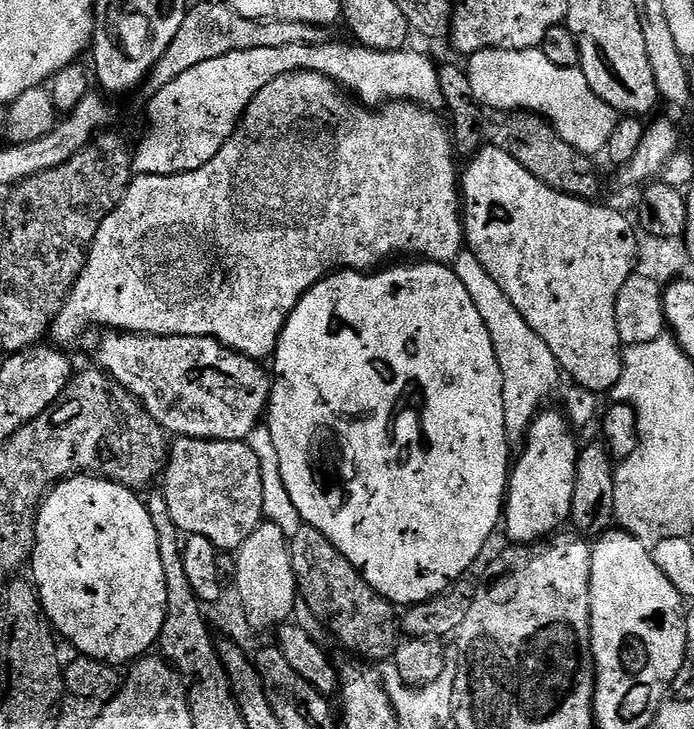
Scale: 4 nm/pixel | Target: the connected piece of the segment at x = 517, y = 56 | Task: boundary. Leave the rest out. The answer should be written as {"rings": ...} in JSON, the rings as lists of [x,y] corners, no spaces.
{"rings":[[[489,48],[487,52],[474,52],[467,57],[467,76],[470,89],[473,90],[473,98],[479,101],[485,109],[510,108],[521,113],[536,113],[555,128],[557,134],[578,151],[587,154],[594,152],[603,153],[608,147],[611,135],[614,134],[618,123],[618,113],[594,90],[590,90],[590,82],[586,82],[583,72],[579,67],[563,68],[555,64],[550,57],[540,48],[527,48],[526,50],[502,50],[501,48]]]}

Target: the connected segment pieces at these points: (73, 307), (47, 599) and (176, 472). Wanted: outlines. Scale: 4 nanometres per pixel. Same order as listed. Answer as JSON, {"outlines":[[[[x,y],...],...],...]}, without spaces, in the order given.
{"outlines":[[[[301,70],[274,78],[274,82],[262,86],[262,90],[254,94],[234,134],[230,134],[222,150],[218,150],[218,154],[206,162],[206,166],[186,174],[137,175],[133,179],[122,202],[105,218],[98,234],[92,239],[88,261],[65,298],[64,309],[52,321],[50,336],[57,340],[53,340],[57,345],[72,344],[91,324],[97,324],[100,330],[138,332],[146,336],[205,336],[252,360],[263,361],[264,356],[271,357],[275,353],[280,331],[284,329],[284,323],[296,308],[297,302],[326,274],[337,270],[376,270],[396,255],[451,265],[466,244],[462,196],[458,191],[458,168],[456,172],[456,164],[452,161],[453,134],[449,125],[445,121],[443,124],[436,116],[439,115],[433,109],[414,104],[411,100],[393,100],[377,108],[353,102],[342,91],[341,85],[322,72]]],[[[91,474],[70,476],[67,480],[61,480],[45,496],[36,518],[36,543],[32,549],[30,576],[35,583],[36,591],[40,593],[40,605],[44,607],[44,615],[48,617],[48,622],[53,629],[63,639],[65,636],[77,648],[75,651],[79,655],[100,660],[104,665],[121,666],[120,664],[124,663],[127,665],[151,653],[157,647],[160,631],[166,618],[166,574],[162,574],[162,554],[158,550],[158,530],[154,530],[154,518],[150,518],[147,503],[136,496],[139,495],[133,489],[127,488],[124,484],[115,484],[112,480],[105,480],[103,476]]],[[[193,436],[173,439],[162,473],[162,491],[170,506],[174,526],[188,536],[210,538],[221,553],[235,553],[265,519],[263,510],[262,470],[254,451],[242,440],[196,440]]]]}

